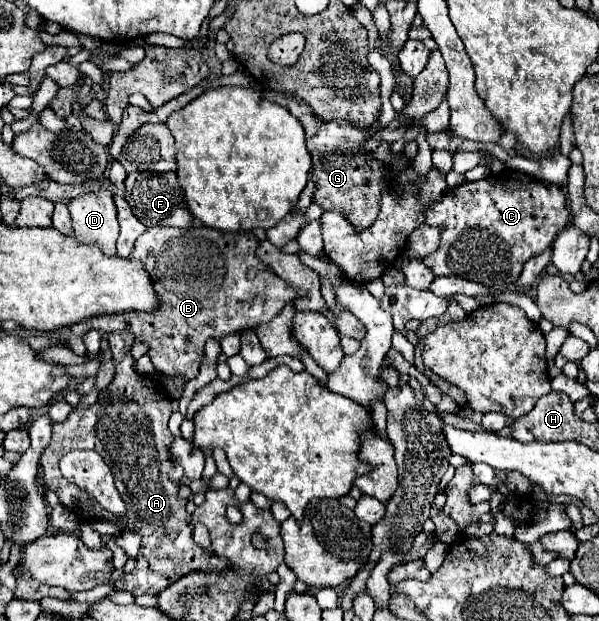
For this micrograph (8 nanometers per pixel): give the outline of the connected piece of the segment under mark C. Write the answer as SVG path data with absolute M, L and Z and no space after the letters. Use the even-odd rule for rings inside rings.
M512 169L502 171L500 177L466 181L450 189L424 215L430 227L440 229L440 247L422 263L438 277L456 275L498 291L512 289L524 263L544 253L570 219L566 197L558 185L546 185ZM470 233L480 233L480 237ZM482 235L488 235L488 239L482 239Z

